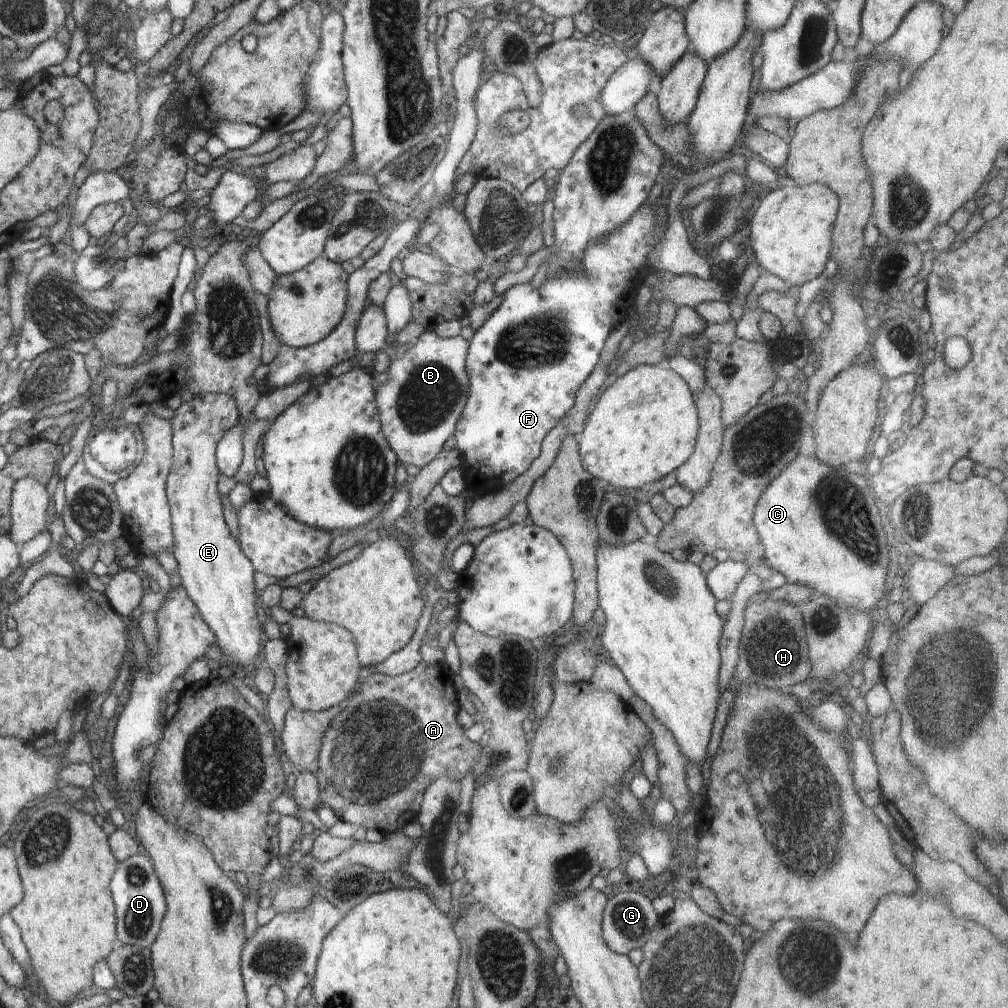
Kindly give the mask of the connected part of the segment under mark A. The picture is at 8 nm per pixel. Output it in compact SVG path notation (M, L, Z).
M420 662L413 670L405 672L399 675L389 676L382 673L370 673L364 682L360 684L358 692L348 700L346 708L342 712L338 712L330 726L326 728L324 736L322 736L322 746L318 755L319 769L324 778L326 778L326 786L324 786L324 792L322 792L322 802L325 806L332 809L332 812L338 819L346 820L350 822L354 828L363 826L366 830L378 830L384 835L398 832L408 822L416 818L419 808L422 804L424 792L428 790L428 786L440 778L440 776L446 776L450 774L454 780L460 780L466 776L469 770L473 770L476 766L477 759L480 757L481 743L471 741L466 735L460 732L460 722L456 722L458 713L460 711L458 704L457 688L454 684L454 674L450 671L444 662L438 662L434 666L428 666L424 662Z

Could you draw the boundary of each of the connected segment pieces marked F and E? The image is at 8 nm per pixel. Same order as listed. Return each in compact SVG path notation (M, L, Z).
M661 196L657 197L656 200L651 203L647 202L646 200L646 202L644 202L644 204L642 204L642 206L638 208L638 210L636 210L634 214L632 214L632 218L630 218L630 220L628 220L628 222L626 222L626 224L624 224L622 228L614 230L612 234L606 234L606 236L598 238L596 242L590 242L588 248L586 248L586 254L584 254L584 258L582 258L582 260L580 260L580 262L577 263L577 265L575 265L575 263L572 263L570 264L570 268L565 268L565 270L572 270L572 274L562 274L562 276L556 276L554 280L550 280L550 278L547 278L548 282L546 282L546 284L541 285L539 288L535 288L532 284L532 280L530 280L526 283L518 283L509 288L508 290L506 290L504 296L502 296L503 300L499 305L499 307L492 313L490 318L488 318L488 320L486 320L484 324L482 324L482 327L479 330L476 330L476 332L474 331L474 336L472 336L472 338L469 340L469 348L465 360L465 369L466 372L468 373L468 380L469 380L468 388L470 388L470 390L468 390L468 400L466 400L466 404L464 405L464 410L462 410L462 414L460 415L459 421L456 424L456 430L454 430L454 436L456 437L456 448L460 451L460 454L462 454L464 458L462 470L467 481L466 488L468 491L475 491L475 494L477 496L482 494L488 494L491 493L492 491L500 490L501 486L506 486L508 482L512 482L512 480L518 478L518 476L520 476L521 474L524 474L524 472L526 472L526 470L530 468L532 462L534 462L534 460L536 460L536 458L540 456L541 444L544 438L546 438L548 432L550 432L550 430L552 430L558 424L558 421L562 420L562 418L566 416L566 413L570 412L570 409L574 406L574 403L576 402L576 394L578 392L578 389L580 388L580 386L583 386L588 376L590 376L594 368L596 368L596 364L598 364L599 362L598 360L600 360L600 351L604 347L604 342L606 342L608 334L610 334L612 330L618 328L618 326L622 323L622 321L627 319L627 317L631 314L631 311L634 308L633 300L636 298L638 287L646 277L645 275L648 268L648 263L647 263L648 255L654 249L654 247L664 239L666 235L668 229L668 220L666 227L665 224L663 228L657 227L658 226L657 210L659 208L660 201L661 201Z
M204 393L194 395L188 402L182 402L169 420L172 427L173 461L166 480L166 498L171 514L172 538L174 538L172 554L178 565L181 586L184 586L188 598L196 604L198 614L216 636L216 645L222 651L223 659L228 660L229 665L234 668L236 678L244 676L246 680L247 675L261 659L262 643L265 639L256 613L258 601L254 584L256 571L253 564L244 556L238 540L226 526L217 488L220 472L216 460L218 442L224 438L226 432L230 432L238 424L239 417L237 402L228 394Z

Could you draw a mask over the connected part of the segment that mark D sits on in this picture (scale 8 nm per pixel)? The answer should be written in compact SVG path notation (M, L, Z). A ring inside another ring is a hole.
M135 854L128 860L120 862L112 882L112 900L116 904L116 934L122 944L130 944L134 948L150 948L154 938L160 932L160 924L166 914L166 898L156 876L152 861L147 856Z

